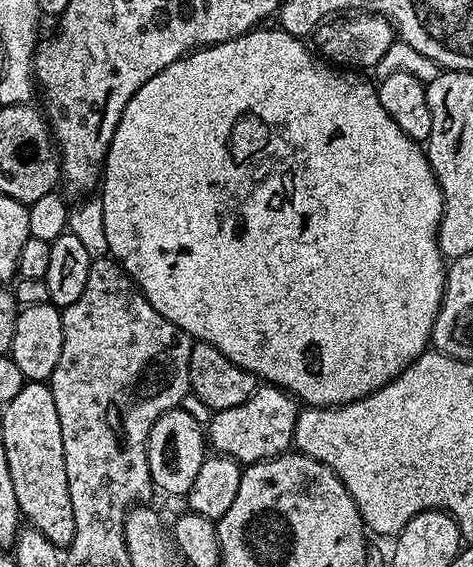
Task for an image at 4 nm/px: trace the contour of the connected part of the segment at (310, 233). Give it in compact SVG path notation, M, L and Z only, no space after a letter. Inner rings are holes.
M252 29L246 31L244 35L238 35L236 39L230 39L224 43L213 43L209 47L196 49L184 55L173 65L161 69L161 73L157 73L149 81L145 81L145 85L141 85L141 89L137 89L137 93L133 93L129 105L125 105L125 113L121 113L121 121L115 127L113 141L107 150L107 157L101 172L101 192L103 191L101 200L104 207L108 252L110 258L118 261L123 270L130 275L136 287L149 301L149 305L153 305L153 309L157 309L157 313L161 313L161 317L173 321L173 325L177 325L184 333L190 335L192 340L208 343L221 349L221 353L225 353L225 357L229 357L229 361L233 361L246 371L253 372L264 384L279 387L288 395L295 396L300 404L307 407L344 407L347 403L373 394L374 391L381 389L389 381L396 379L417 356L428 350L431 343L431 330L435 324L439 306L443 304L443 286L447 280L447 267L442 253L439 252L439 222L443 216L443 194L439 188L437 177L427 160L426 150L416 140L410 139L401 129L401 125L397 125L397 121L393 121L393 117L389 117L389 113L385 113L385 105L381 105L379 92L374 82L366 83L359 76L362 74L340 69L338 66L324 61L318 54L313 53L310 46L307 48L303 44L306 42L300 36L290 35L289 32L282 29L263 30Z

